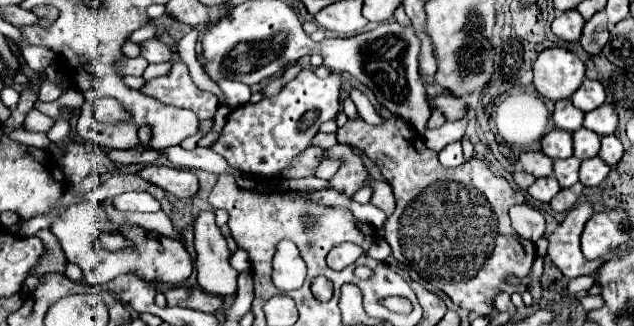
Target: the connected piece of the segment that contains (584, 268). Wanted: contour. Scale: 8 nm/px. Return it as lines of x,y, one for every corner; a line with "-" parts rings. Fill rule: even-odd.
579,203
575,209
567,213
565,221
547,237
549,257
569,279
579,275
591,275
607,261
603,257
589,261
583,257
579,249
579,237
583,225
591,215
593,215
593,203

